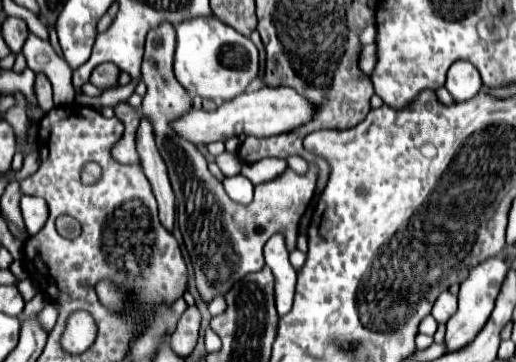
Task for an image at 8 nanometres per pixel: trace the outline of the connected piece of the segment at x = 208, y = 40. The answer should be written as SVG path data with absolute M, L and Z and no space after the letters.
M198 16L194 20L184 20L182 24L176 26L176 54L174 54L174 74L176 80L188 90L196 92L202 98L210 98L214 102L224 102L232 100L238 96L250 82L252 78L258 76L258 50L252 44L250 38L238 34L234 28L218 20L216 16Z

